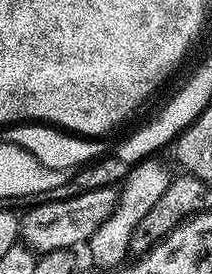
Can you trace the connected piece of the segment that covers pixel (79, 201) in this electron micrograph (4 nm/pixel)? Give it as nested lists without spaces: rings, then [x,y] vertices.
[[[104,186],[71,196],[71,200],[55,200],[34,206],[24,211],[20,219],[20,237],[30,250],[41,254],[52,250],[73,250],[80,242],[81,245],[88,243],[95,230],[115,212],[118,201],[118,191],[113,186]]]

